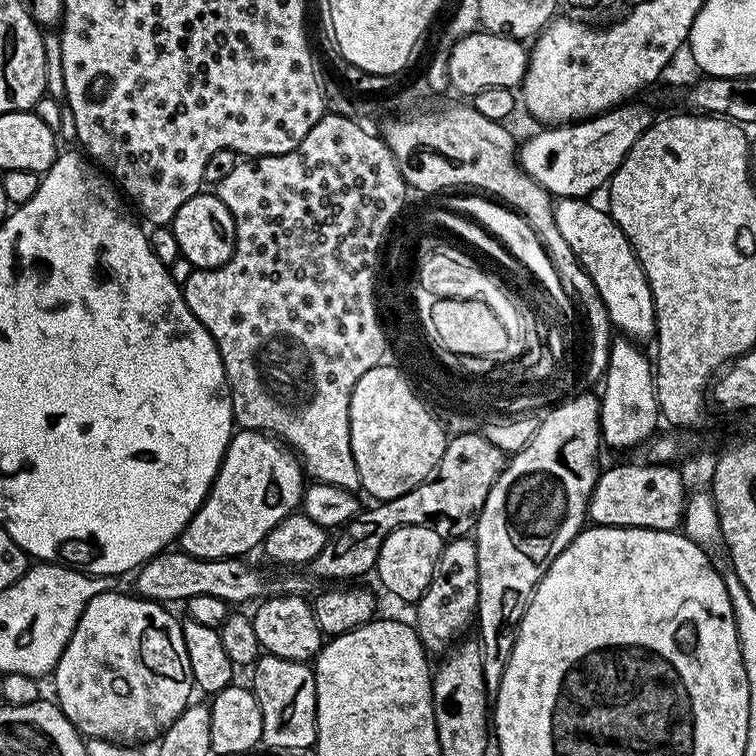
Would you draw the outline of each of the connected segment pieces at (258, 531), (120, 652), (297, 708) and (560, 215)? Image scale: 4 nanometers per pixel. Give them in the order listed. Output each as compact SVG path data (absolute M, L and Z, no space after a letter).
M237 431L224 451L224 461L216 472L208 496L178 537L179 551L207 560L247 557L251 548L259 549L263 545L266 534L270 534L282 518L293 515L300 508L300 497L304 495L305 487L306 473L295 452L265 433Z
M120 590L111 592L100 592L87 603L86 610L83 611L82 618L76 623L74 634L62 654L62 658L56 664L54 679L56 679L55 703L59 704L60 709L66 714L69 722L75 726L76 731L88 738L97 740L107 740L115 742L121 746L140 746L143 740L155 741L164 735L164 729L177 720L188 707L193 699L194 685L192 682L192 671L190 670L190 658L186 658L186 642L182 636L183 623L176 620L161 603L157 601L145 600L144 597L134 594L122 594Z
M264 654L251 672L250 687L262 710L263 743L272 748L311 749L316 742L316 673L313 665Z
M584 198L557 199L554 204L554 222L558 222L558 230L562 233L562 238L566 238L570 250L574 250L574 254L580 259L584 272L590 274L608 311L611 327L621 328L624 331L621 333L633 341L651 341L656 330L656 304L652 301L652 288L648 285L648 279L644 277L644 268L636 257L627 234L614 223L611 215L603 207L595 208L594 205L588 203L592 202Z

